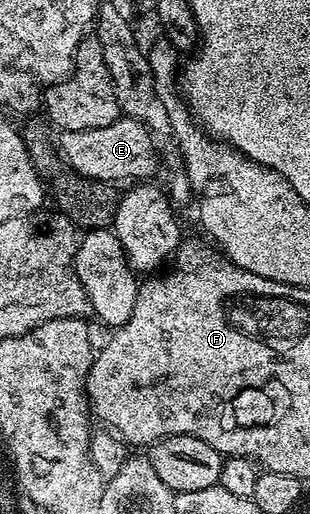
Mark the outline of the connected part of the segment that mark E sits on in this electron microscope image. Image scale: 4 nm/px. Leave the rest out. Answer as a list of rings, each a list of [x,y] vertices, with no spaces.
[[[121,115],[120,119],[110,122],[110,126],[98,126],[94,130],[61,131],[55,142],[62,159],[75,172],[91,180],[144,182],[156,172],[154,137],[141,120],[129,116]]]

